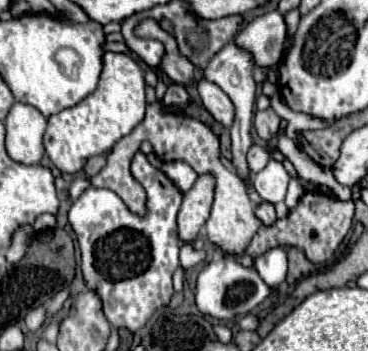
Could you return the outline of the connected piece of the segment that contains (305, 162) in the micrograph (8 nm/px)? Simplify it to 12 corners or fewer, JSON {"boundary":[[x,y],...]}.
{"boundary":[[279,133],[277,149],[295,165],[303,181],[327,185],[343,201],[351,189],[335,181],[331,169],[317,163],[299,141]]}

